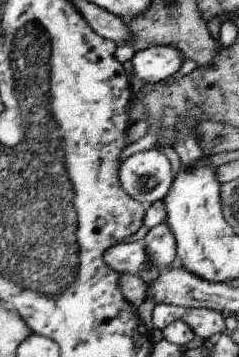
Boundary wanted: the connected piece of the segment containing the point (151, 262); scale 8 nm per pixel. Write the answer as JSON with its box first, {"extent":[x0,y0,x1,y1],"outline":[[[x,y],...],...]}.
{"extent":[141,223,175,275],"outline":[[[165,223],[152,227],[141,239],[148,257],[149,273],[156,275],[175,263],[175,238]]]}

